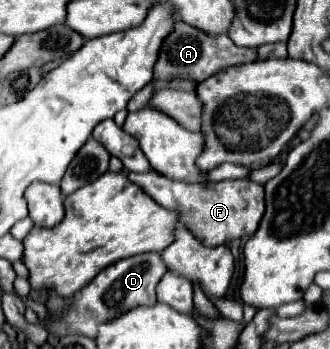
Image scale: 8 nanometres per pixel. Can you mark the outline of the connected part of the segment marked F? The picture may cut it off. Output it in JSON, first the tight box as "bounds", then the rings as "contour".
{"bounds":[129,172,263,246],"contour":[[[157,172],[131,174],[129,180],[139,184],[157,204],[173,208],[181,214],[181,222],[199,238],[205,246],[225,246],[231,240],[253,236],[263,218],[263,186],[251,180],[221,180],[211,184],[189,184],[181,180],[171,180]]]}

